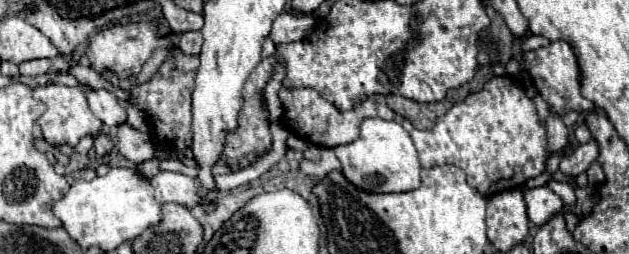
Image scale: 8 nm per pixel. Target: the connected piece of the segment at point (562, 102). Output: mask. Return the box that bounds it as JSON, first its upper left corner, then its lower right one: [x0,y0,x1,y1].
[523,41,595,115]

